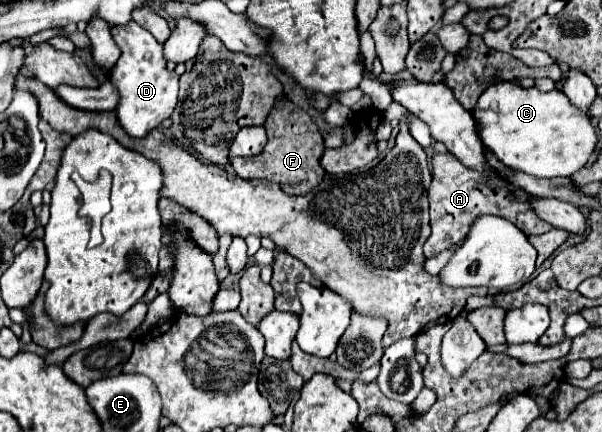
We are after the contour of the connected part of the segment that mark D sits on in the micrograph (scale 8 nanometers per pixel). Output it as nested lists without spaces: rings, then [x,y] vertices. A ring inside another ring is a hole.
[[[130,21],[126,25],[112,27],[110,31],[122,51],[116,69],[110,71],[110,83],[114,83],[114,87],[120,91],[116,115],[128,135],[144,139],[152,129],[158,129],[178,105],[178,75],[166,69],[162,45],[138,23]]]

